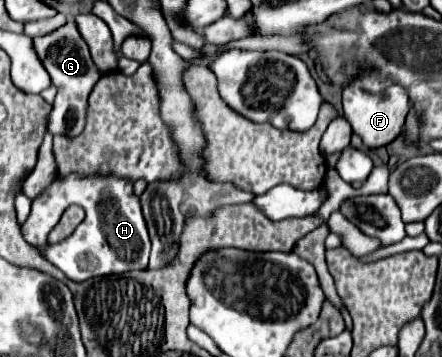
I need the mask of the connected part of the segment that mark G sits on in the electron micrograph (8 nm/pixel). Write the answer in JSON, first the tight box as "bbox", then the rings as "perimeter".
{"bbox":[33,19,99,137],"perimeter":[[[69,19],[63,27],[33,39],[35,51],[47,69],[51,83],[57,87],[57,97],[53,103],[51,119],[49,119],[49,131],[51,133],[61,133],[61,135],[71,135],[77,137],[77,133],[83,131],[85,125],[85,109],[87,109],[87,97],[95,83],[99,81],[99,71],[91,61],[89,47],[83,41],[77,25],[73,19]]]}

